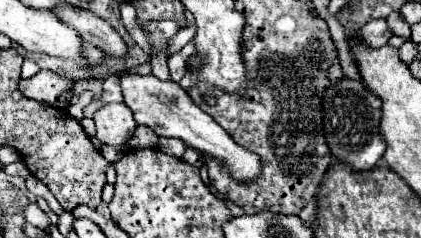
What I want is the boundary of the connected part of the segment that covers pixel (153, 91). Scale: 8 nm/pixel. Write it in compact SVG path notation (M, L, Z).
M126 72L126 74L120 74L120 86L124 94L124 104L134 112L134 118L138 124L150 126L158 136L180 138L198 152L208 152L216 158L222 158L232 178L238 182L250 182L258 176L260 158L250 150L244 150L242 146L238 146L228 136L228 132L224 132L220 124L214 122L212 116L204 114L200 108L194 106L190 96L176 82L162 82L156 76L140 76L140 74Z

